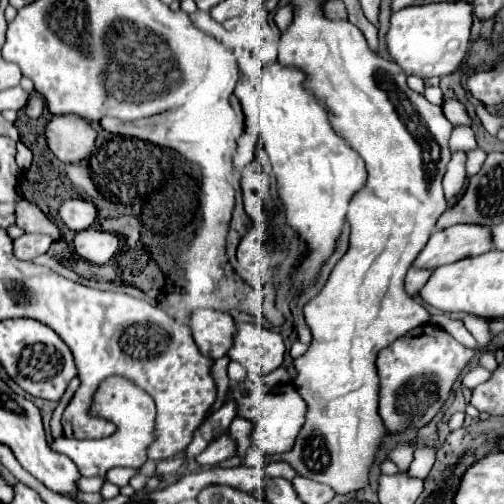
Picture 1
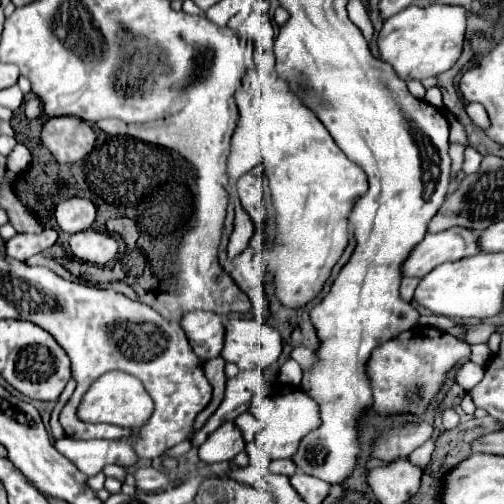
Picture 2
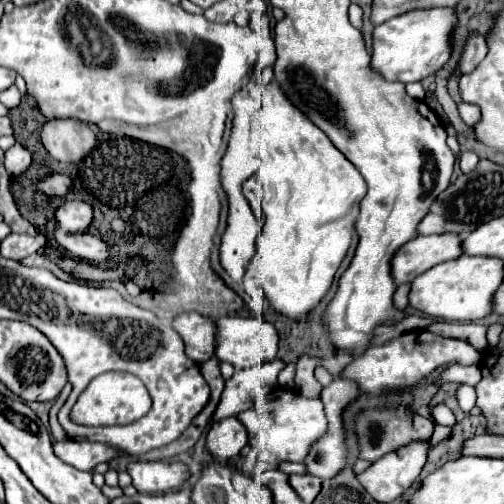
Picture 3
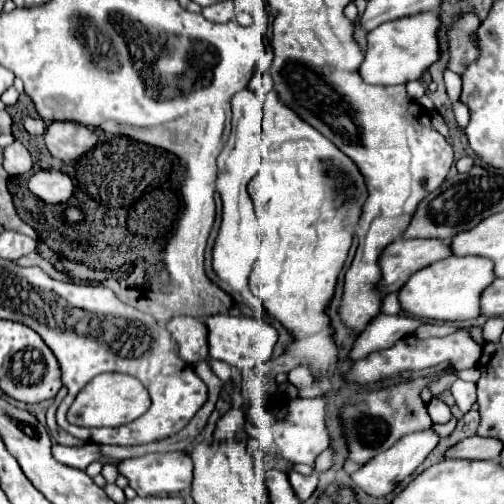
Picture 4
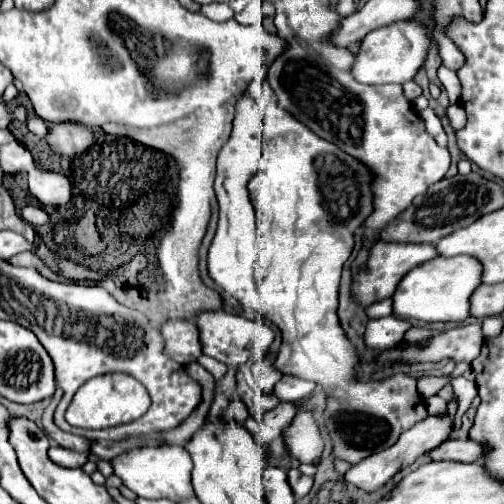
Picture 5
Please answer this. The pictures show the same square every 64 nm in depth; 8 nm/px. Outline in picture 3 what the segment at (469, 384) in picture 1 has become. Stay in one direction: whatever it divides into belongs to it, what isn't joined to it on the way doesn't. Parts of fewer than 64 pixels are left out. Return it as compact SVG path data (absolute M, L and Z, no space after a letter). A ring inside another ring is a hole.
M452 364L448 366L440 378L434 378L434 384L442 384L445 382L456 382L456 384L470 384L476 386L480 382L480 368L478 364L474 366L460 366L460 364Z

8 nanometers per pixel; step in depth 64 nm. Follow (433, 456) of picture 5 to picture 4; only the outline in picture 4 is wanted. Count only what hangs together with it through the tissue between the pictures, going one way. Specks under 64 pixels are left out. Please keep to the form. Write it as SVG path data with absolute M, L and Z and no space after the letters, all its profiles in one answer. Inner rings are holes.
M470 436L462 442L448 448L446 458L464 458L464 460L496 460L502 450L502 442L496 438Z

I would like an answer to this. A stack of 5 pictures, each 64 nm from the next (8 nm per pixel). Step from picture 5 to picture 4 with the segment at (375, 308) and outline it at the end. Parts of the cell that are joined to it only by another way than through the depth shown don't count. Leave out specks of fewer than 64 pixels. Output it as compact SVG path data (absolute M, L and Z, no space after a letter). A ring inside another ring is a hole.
M398 292L394 294L388 294L384 300L382 300L382 314L398 314L400 312L400 306L398 306Z

